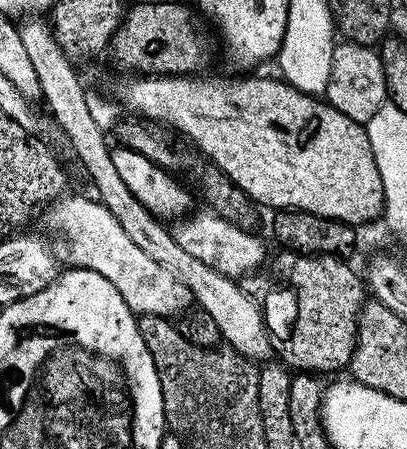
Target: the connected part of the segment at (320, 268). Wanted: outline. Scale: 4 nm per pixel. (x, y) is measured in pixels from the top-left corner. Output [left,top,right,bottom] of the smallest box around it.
[261,255,365,374]

